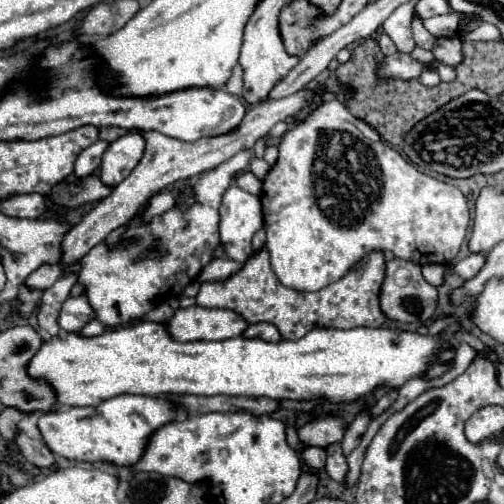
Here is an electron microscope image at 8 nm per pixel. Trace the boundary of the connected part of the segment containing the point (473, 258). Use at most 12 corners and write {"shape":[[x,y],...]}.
{"shape":[[469,255],[453,269],[463,279],[473,279],[485,265],[485,255]]}

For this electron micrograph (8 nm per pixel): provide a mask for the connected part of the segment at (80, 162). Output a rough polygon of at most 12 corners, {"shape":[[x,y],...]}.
{"shape":[[97,141],[81,151],[75,161],[75,175],[87,177],[101,165],[109,145]]}

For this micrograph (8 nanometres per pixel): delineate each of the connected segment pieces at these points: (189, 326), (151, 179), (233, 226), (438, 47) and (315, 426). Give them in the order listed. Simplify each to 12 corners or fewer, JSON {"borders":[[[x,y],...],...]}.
{"borders":[[[179,307],[165,323],[173,339],[221,341],[247,323],[229,309]],[[309,91],[257,103],[229,135],[193,143],[141,131],[139,165],[61,241],[61,263],[25,279],[47,291],[153,193],[253,149]],[[231,185],[219,233],[227,257],[245,263],[263,227],[259,197]],[[441,37],[433,47],[439,61],[461,63],[459,37]],[[315,419],[299,429],[307,445],[327,447],[343,439],[347,421]]]}

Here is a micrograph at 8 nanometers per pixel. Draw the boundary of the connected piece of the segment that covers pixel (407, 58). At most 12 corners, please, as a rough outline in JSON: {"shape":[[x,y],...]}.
{"shape":[[395,53],[379,65],[379,75],[419,79],[423,63]]}

